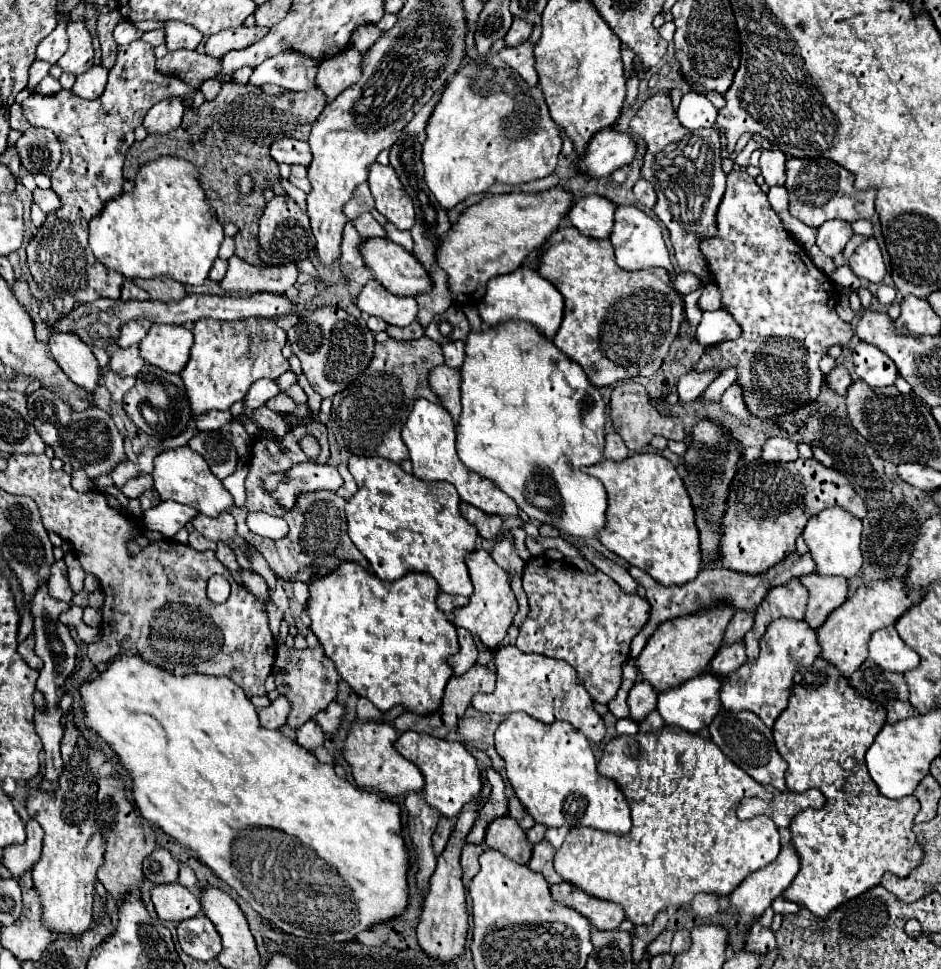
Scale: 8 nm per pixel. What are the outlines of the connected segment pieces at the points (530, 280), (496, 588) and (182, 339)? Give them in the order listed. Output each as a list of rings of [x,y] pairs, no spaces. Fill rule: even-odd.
[[[520,267],[512,273],[492,277],[488,281],[486,289],[488,291],[486,291],[484,299],[478,305],[478,311],[480,311],[484,325],[494,327],[500,321],[522,319],[522,321],[534,323],[542,331],[542,335],[546,335],[548,339],[552,339],[556,335],[556,331],[562,323],[562,315],[564,315],[564,299],[560,295],[560,291],[548,279],[544,279],[536,269]]]
[[[480,547],[474,549],[466,557],[466,567],[468,567],[470,581],[474,583],[474,593],[470,595],[470,603],[466,607],[460,607],[454,611],[454,625],[468,629],[472,635],[478,635],[480,641],[494,651],[506,637],[506,631],[518,611],[518,603],[510,589],[508,573],[496,565],[496,561],[490,557],[486,549],[480,549]]]
[[[152,323],[140,341],[142,359],[168,373],[180,373],[188,363],[192,349],[192,331],[184,325]]]

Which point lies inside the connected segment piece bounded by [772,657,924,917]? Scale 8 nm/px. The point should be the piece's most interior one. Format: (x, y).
(845, 848)

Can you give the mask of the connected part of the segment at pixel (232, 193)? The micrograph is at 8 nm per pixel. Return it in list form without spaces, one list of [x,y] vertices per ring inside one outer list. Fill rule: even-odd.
[[[224,83],[220,93],[216,95],[216,99],[212,101],[204,101],[200,105],[200,109],[190,109],[184,113],[182,125],[178,129],[174,129],[172,133],[164,133],[164,135],[148,135],[144,141],[134,141],[134,145],[128,149],[126,153],[126,161],[124,161],[124,191],[132,191],[134,187],[134,177],[140,165],[144,165],[146,161],[154,161],[158,157],[164,155],[182,155],[182,159],[192,161],[194,165],[200,167],[200,177],[202,177],[202,185],[206,189],[208,201],[218,217],[218,221],[222,225],[226,223],[236,223],[240,227],[238,235],[234,237],[236,241],[236,255],[240,259],[244,259],[246,263],[252,265],[262,265],[258,259],[258,219],[264,213],[266,201],[264,201],[264,189],[270,187],[276,195],[286,195],[284,187],[280,185],[280,177],[272,177],[272,157],[270,157],[270,145],[272,139],[284,139],[284,137],[292,137],[292,139],[300,139],[300,141],[308,141],[310,129],[316,121],[316,117],[322,113],[324,109],[324,93],[320,89],[310,89],[310,91],[302,91],[302,93],[294,93],[294,91],[286,91],[282,95],[266,95],[260,87],[254,87],[250,83],[240,85],[240,83]],[[240,175],[250,175],[256,183],[254,193],[240,199],[236,193],[236,183],[240,179]]]

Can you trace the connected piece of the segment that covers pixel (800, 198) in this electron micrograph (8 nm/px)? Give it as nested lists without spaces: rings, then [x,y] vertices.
[[[788,159],[786,161],[786,189],[790,197],[790,213],[812,229],[818,229],[828,219],[844,219],[848,223],[870,219],[874,215],[876,189],[858,191],[852,181],[854,175],[830,159]]]

